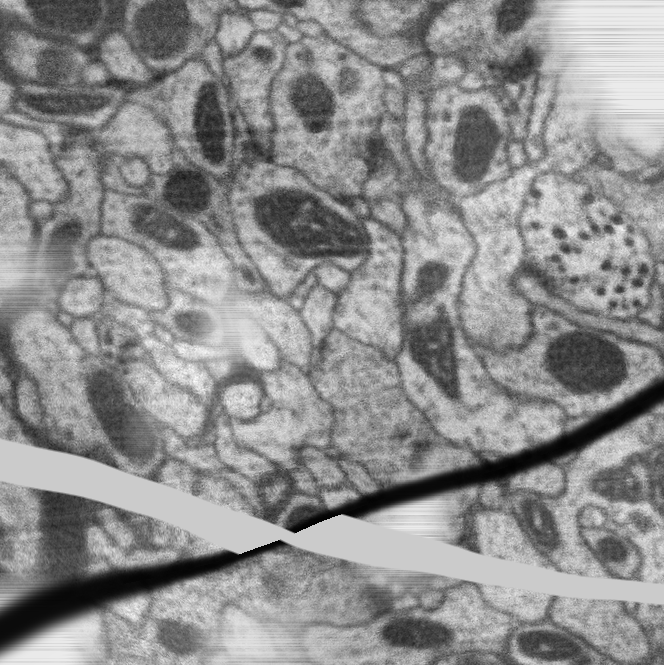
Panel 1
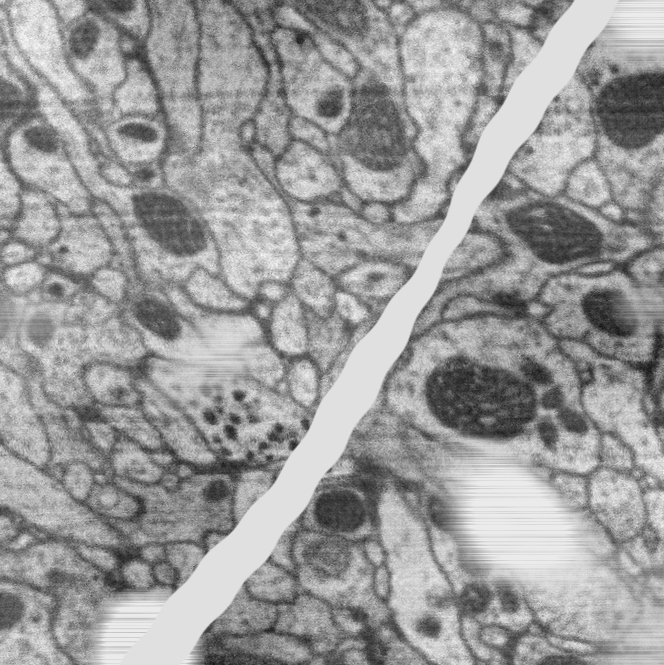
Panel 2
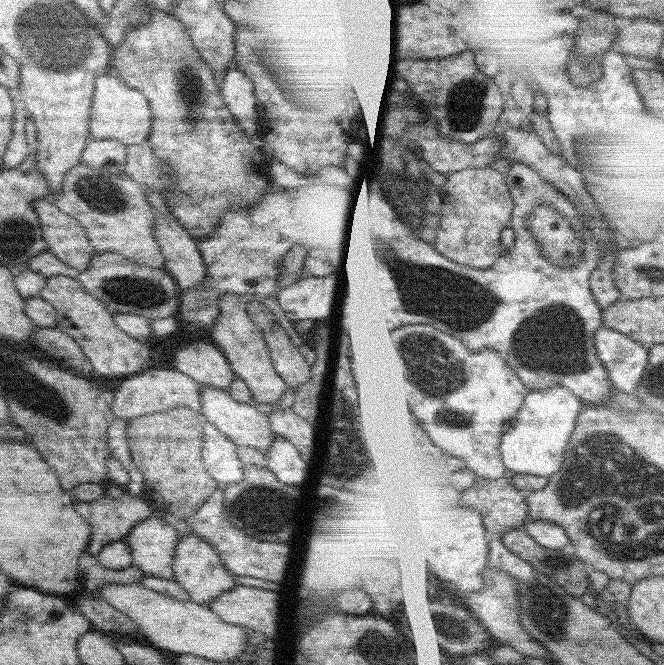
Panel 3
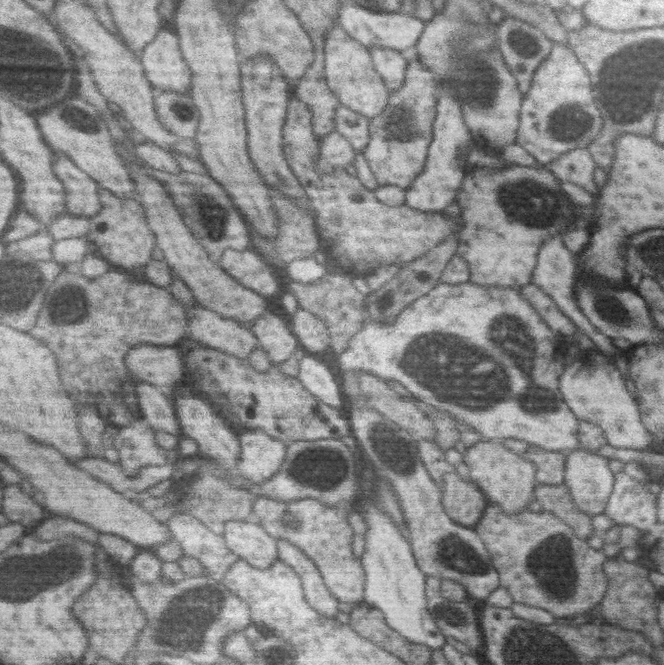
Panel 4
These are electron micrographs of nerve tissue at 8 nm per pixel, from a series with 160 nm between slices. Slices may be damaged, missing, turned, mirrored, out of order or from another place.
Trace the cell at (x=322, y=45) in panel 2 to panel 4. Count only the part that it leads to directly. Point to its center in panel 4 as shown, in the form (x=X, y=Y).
(x=392, y=65)

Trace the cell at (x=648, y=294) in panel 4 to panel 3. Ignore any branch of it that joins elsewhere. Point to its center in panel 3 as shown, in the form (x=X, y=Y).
(x=662, y=320)

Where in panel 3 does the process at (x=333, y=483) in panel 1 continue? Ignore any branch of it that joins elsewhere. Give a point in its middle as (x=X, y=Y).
(x=239, y=420)

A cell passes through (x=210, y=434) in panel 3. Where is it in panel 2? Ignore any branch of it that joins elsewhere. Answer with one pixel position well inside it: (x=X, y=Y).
(x=254, y=486)

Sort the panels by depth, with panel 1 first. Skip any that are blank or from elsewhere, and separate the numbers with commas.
1, 3, 4, 2

